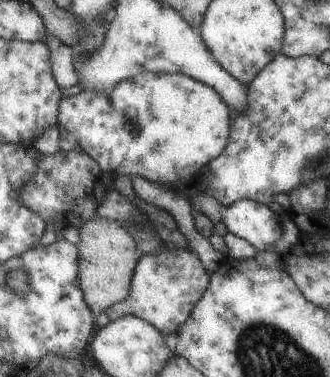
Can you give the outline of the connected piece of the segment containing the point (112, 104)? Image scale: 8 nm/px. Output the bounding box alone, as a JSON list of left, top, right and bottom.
[58,73,231,185]

